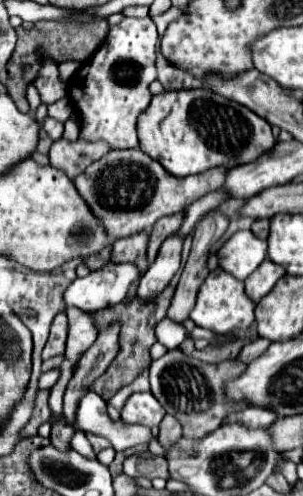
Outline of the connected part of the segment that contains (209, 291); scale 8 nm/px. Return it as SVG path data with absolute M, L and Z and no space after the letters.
M216 268L204 280L190 318L200 328L208 328L216 334L228 334L232 330L250 328L254 324L254 306L256 304L244 294L244 282L240 282L234 276L226 274L222 268Z

